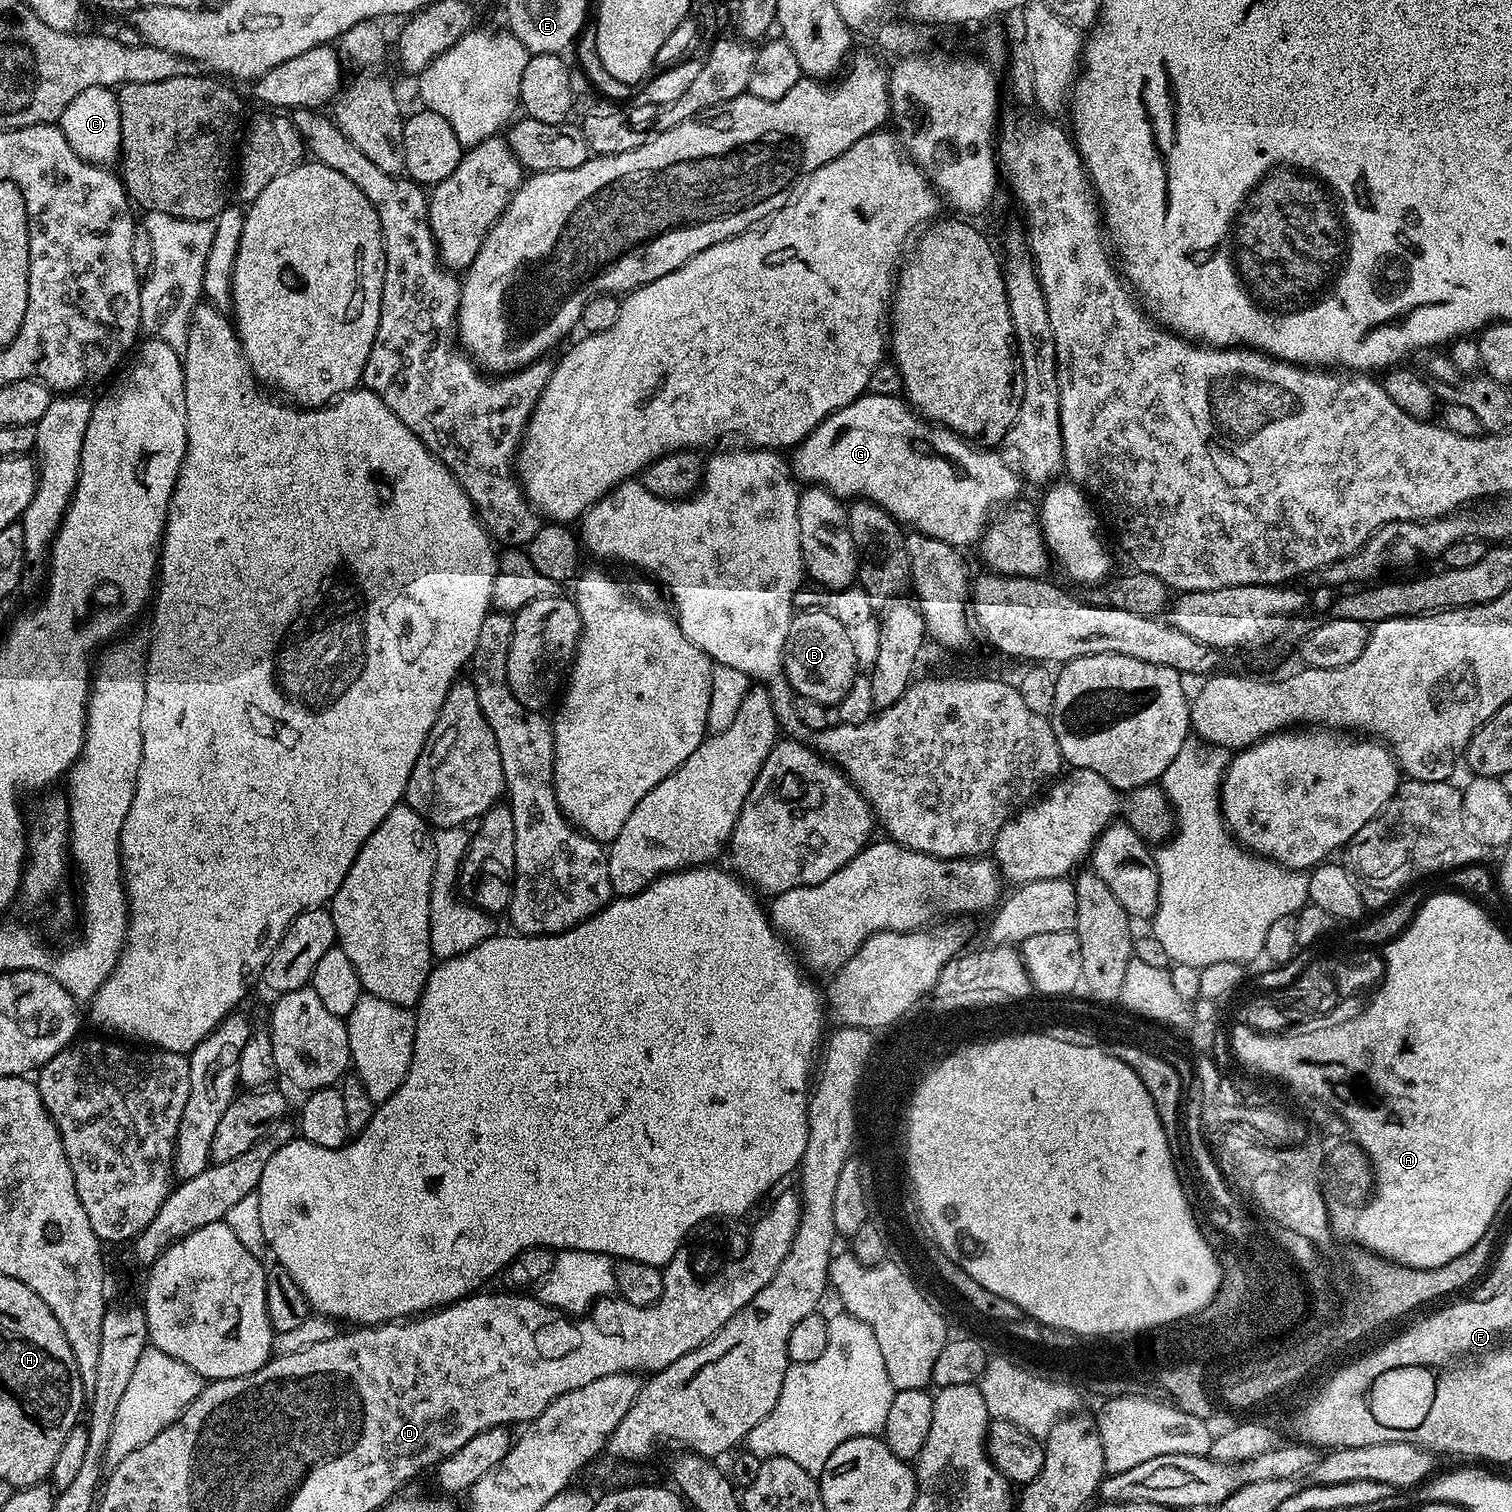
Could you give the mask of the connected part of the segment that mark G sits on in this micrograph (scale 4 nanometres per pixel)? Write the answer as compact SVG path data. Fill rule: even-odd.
M865 394L850 402L850 406L827 416L801 444L796 445L790 456L790 471L797 481L805 480L805 485L822 487L837 498L873 500L890 513L897 524L909 524L909 529L922 536L938 538L963 549L964 544L975 545L979 541L997 506L1021 495L1022 480L1017 469L996 452L999 451L977 447L949 428L941 428L916 415L908 401L900 396Z

